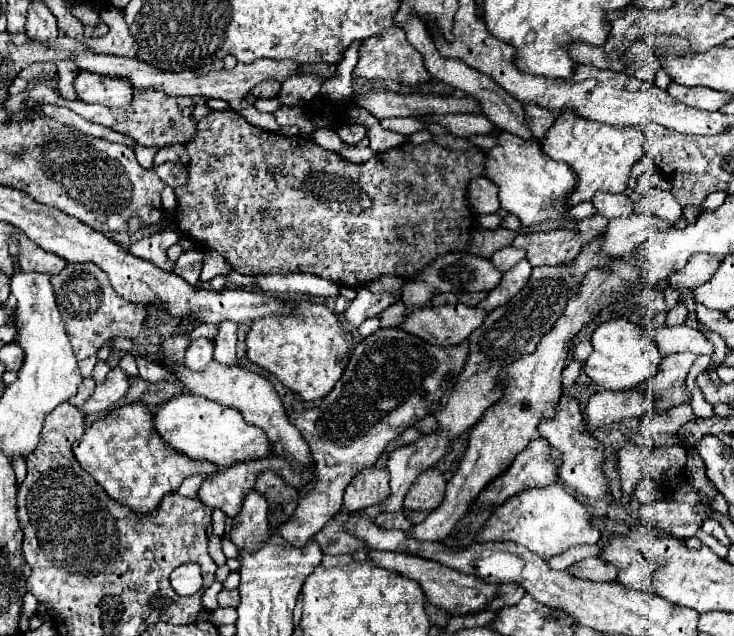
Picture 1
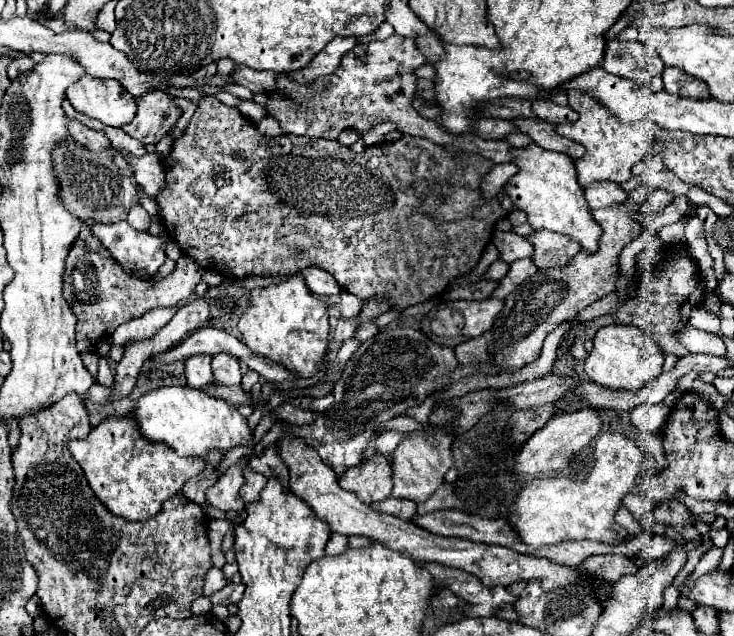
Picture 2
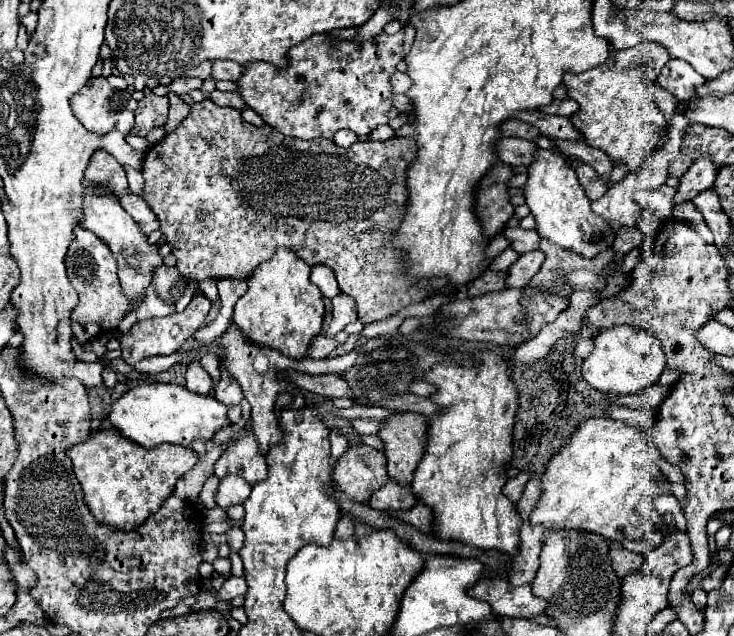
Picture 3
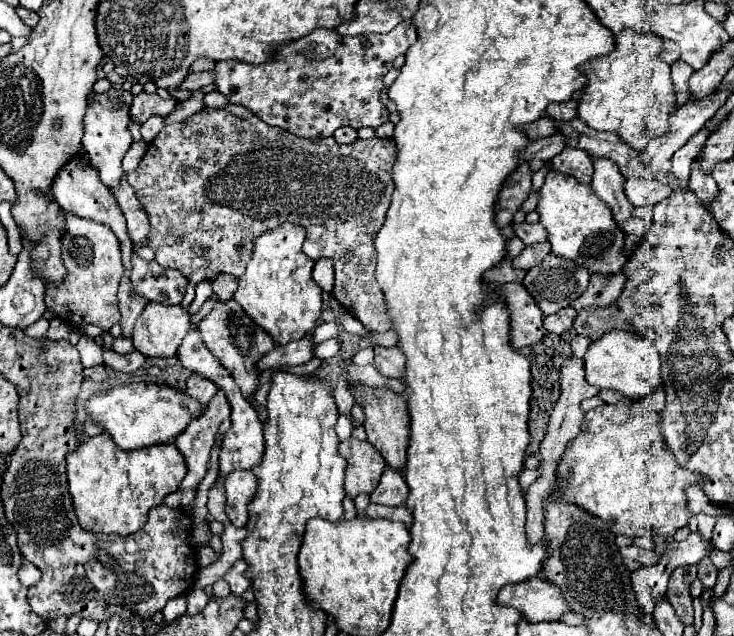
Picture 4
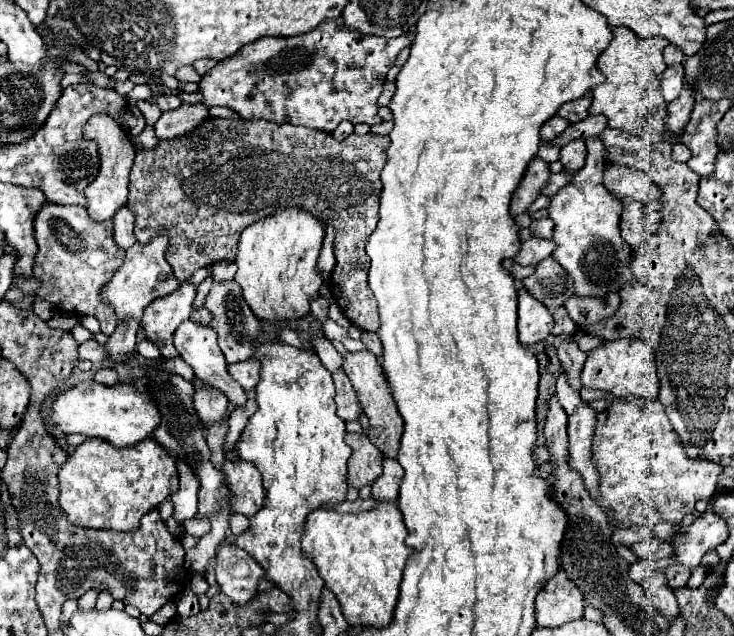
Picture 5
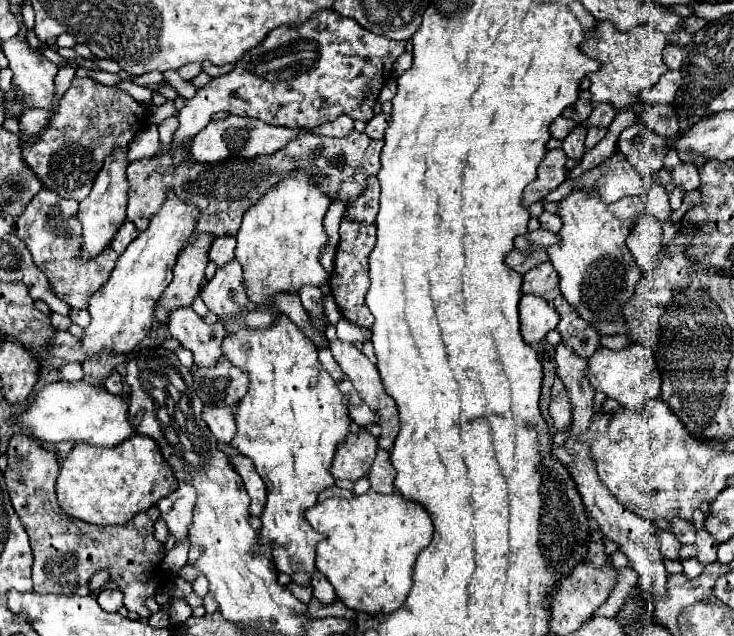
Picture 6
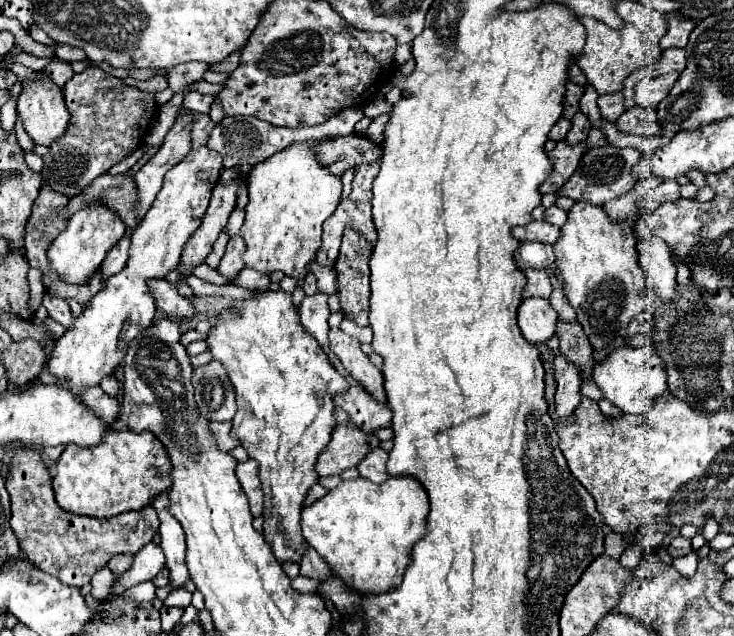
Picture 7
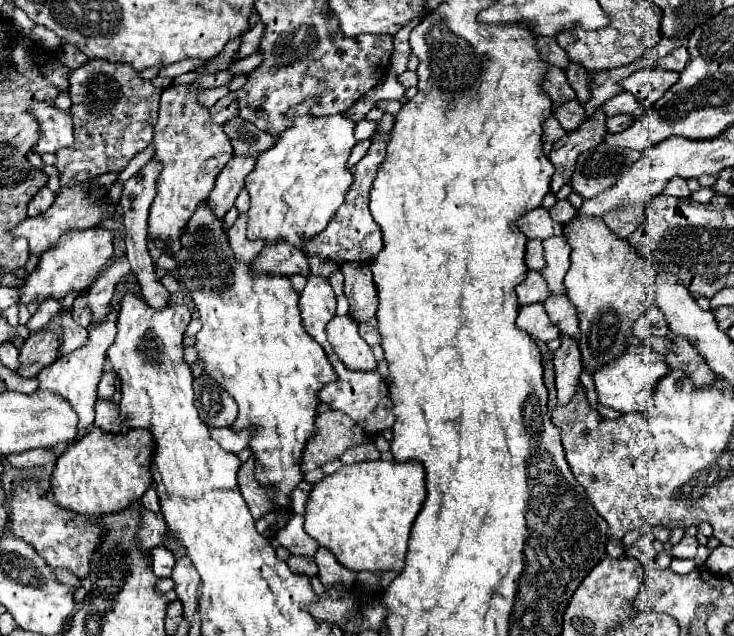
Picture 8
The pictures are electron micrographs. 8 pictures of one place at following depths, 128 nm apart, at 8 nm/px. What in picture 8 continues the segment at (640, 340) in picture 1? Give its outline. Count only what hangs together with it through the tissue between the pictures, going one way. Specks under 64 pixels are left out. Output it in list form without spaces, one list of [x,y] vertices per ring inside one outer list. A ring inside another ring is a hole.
[[[646,344],[628,346],[614,362],[610,362],[610,366],[602,366],[602,370],[598,370],[598,374],[594,374],[598,400],[604,406],[614,408],[622,414],[626,414],[626,412],[650,412],[654,408],[656,386],[668,372],[670,372],[670,368],[664,362],[662,354],[654,352]]]

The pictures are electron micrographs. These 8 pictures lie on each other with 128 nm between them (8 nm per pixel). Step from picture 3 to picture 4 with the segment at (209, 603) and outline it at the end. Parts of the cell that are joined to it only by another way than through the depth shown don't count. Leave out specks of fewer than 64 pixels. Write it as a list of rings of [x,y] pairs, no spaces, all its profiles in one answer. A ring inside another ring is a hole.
[[[200,586],[192,588],[186,594],[186,598],[188,598],[188,614],[198,614],[198,610],[202,610],[208,604],[208,600],[210,600],[210,596]]]

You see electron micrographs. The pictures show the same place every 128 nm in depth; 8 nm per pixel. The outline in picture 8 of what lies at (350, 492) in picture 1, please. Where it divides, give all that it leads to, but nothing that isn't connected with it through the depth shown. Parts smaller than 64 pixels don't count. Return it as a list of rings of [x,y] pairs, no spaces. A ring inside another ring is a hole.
[[[326,412],[318,414],[316,420],[316,436],[306,444],[302,458],[302,472],[316,470],[328,462],[338,460],[350,446],[358,446],[362,442],[374,442],[370,434],[348,418],[342,412]]]

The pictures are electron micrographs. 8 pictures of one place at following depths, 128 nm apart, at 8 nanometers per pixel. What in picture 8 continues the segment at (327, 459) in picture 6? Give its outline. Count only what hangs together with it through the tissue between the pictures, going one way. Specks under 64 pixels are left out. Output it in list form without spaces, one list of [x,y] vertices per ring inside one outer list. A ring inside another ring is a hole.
[[[208,202],[198,206],[180,240],[182,250],[174,254],[174,260],[178,262],[178,280],[182,288],[194,298],[200,320],[204,324],[202,330],[196,334],[198,340],[194,346],[198,348],[198,358],[204,362],[204,372],[220,382],[222,388],[238,404],[238,418],[232,430],[240,432],[256,426],[256,434],[252,434],[250,438],[250,450],[256,458],[256,480],[266,490],[266,494],[270,494],[270,500],[274,504],[272,510],[276,514],[276,524],[266,530],[266,536],[272,538],[276,530],[288,524],[292,516],[290,494],[304,480],[300,464],[306,442],[316,434],[314,420],[316,408],[320,404],[318,390],[324,384],[338,380],[338,376],[334,374],[322,346],[318,346],[318,342],[314,342],[306,334],[298,310],[298,294],[292,288],[290,280],[286,276],[250,274],[250,264],[234,260],[228,246],[228,234],[222,230],[222,220],[214,220],[212,210],[208,210]]]

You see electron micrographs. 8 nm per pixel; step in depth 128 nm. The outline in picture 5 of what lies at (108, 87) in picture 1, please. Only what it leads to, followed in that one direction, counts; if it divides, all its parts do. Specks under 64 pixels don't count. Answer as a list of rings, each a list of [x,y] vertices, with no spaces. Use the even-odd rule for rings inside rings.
[[[94,114],[90,118],[90,122],[86,122],[84,138],[90,138],[92,142],[96,142],[98,154],[100,154],[100,172],[98,172],[96,180],[84,190],[86,200],[88,200],[86,210],[92,220],[98,220],[98,222],[110,220],[116,214],[116,210],[120,206],[124,206],[128,200],[128,174],[134,164],[136,152],[134,152],[134,146],[130,142],[128,134],[124,132],[124,128],[106,114]]]

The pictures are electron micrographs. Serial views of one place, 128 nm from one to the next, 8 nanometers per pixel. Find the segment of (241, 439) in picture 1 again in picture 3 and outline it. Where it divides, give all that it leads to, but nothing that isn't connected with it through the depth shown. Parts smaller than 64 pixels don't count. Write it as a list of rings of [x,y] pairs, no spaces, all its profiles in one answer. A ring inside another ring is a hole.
[[[144,384],[130,392],[126,392],[120,400],[114,402],[110,422],[114,428],[122,432],[128,440],[144,446],[154,448],[158,444],[178,444],[190,446],[194,440],[208,442],[216,436],[218,430],[230,426],[226,416],[226,406],[218,400],[202,394],[194,394],[184,386],[176,384]]]

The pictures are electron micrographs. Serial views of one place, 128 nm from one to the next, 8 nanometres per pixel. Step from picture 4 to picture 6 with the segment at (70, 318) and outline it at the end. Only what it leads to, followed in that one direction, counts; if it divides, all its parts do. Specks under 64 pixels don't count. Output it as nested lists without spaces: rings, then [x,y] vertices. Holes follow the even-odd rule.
[[[42,188],[26,206],[16,222],[16,234],[22,238],[32,254],[34,264],[46,274],[54,294],[70,308],[88,308],[90,296],[110,278],[110,272],[118,260],[114,250],[104,250],[90,262],[78,262],[78,250],[82,246],[82,224],[78,222],[78,202],[64,200],[48,188]]]

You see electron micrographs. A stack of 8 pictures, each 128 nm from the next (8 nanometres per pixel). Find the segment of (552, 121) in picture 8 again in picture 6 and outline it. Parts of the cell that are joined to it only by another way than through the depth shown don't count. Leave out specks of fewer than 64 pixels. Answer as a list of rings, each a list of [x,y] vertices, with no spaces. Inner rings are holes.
[[[560,116],[560,118],[556,118],[556,120],[550,124],[550,136],[556,138],[556,140],[564,140],[574,126],[576,126],[574,120]]]

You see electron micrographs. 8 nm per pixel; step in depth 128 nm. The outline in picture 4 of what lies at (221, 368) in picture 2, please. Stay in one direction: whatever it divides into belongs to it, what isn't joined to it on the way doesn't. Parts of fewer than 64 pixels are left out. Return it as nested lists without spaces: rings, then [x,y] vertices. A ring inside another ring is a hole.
[[[220,388],[220,392],[210,400],[206,412],[198,420],[194,420],[184,430],[184,434],[176,438],[176,446],[184,454],[188,464],[188,474],[180,484],[182,490],[196,490],[200,480],[206,476],[210,448],[214,444],[218,426],[228,416],[230,416],[230,402],[226,402],[226,394],[222,394]]]

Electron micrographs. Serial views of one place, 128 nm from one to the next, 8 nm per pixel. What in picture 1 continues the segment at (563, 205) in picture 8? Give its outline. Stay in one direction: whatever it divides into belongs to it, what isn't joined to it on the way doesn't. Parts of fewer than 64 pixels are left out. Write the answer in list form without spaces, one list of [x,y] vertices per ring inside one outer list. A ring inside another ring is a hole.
[[[506,246],[506,248],[498,250],[498,252],[490,258],[490,262],[492,262],[492,264],[504,274],[504,272],[508,272],[512,266],[516,266],[524,256],[526,256],[524,250],[520,250],[520,248],[512,248],[512,246]]]

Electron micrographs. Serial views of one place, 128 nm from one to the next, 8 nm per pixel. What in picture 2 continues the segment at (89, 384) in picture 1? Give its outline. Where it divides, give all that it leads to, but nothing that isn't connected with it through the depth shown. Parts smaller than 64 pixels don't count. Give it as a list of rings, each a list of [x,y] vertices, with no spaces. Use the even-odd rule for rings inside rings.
[[[94,382],[92,388],[82,396],[82,400],[90,400],[96,404],[104,404],[104,402],[108,402],[108,398],[110,398],[110,388],[104,388],[98,382]]]

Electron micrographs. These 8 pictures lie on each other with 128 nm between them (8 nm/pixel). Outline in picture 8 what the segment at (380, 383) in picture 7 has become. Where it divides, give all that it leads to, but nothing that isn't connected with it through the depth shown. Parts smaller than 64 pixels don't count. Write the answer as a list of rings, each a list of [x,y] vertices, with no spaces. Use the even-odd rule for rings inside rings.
[[[334,316],[328,322],[328,342],[334,348],[334,354],[350,370],[374,370],[376,360],[370,352],[370,346],[360,338],[358,324],[350,316]]]

